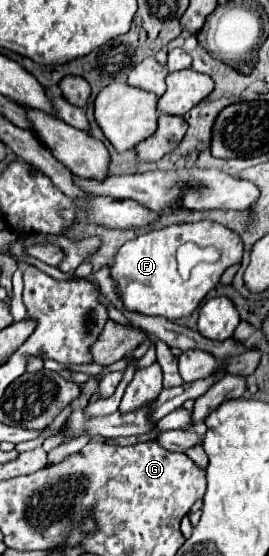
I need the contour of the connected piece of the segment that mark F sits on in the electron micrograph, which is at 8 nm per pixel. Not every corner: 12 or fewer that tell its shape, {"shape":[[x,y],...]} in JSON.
{"shape":[[175,223],[127,241],[111,275],[123,305],[143,315],[191,315],[229,261],[187,281],[177,249],[223,251],[229,229]]}

